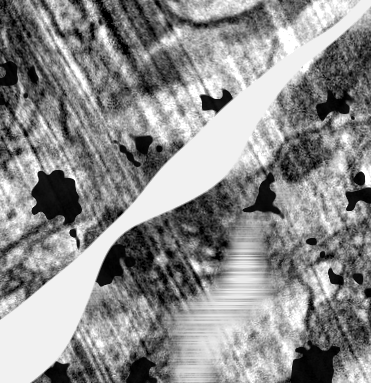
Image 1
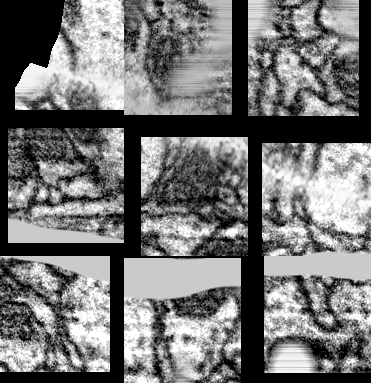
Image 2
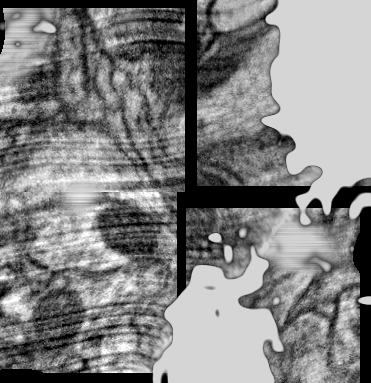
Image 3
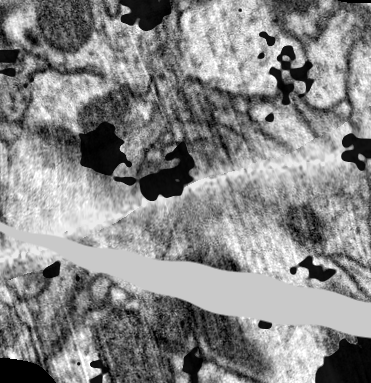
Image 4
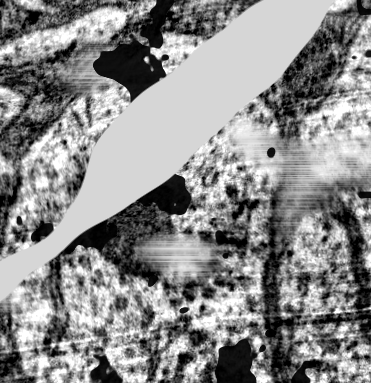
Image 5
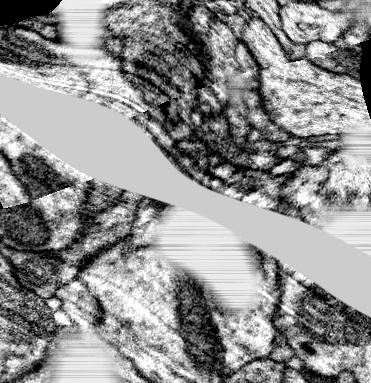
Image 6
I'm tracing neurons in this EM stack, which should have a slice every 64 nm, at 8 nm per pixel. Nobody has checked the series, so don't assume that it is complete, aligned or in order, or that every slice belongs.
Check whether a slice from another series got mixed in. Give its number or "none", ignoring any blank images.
5

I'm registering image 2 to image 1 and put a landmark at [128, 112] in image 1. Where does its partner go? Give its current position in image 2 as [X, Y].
[112, 176]

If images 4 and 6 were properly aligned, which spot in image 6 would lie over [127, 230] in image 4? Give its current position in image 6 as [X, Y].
[98, 316]

